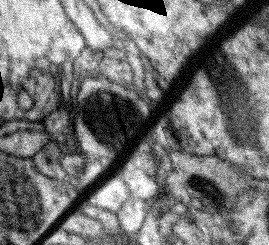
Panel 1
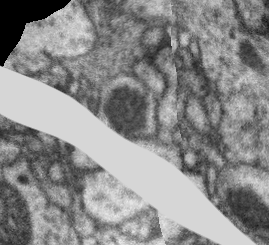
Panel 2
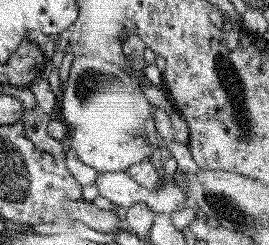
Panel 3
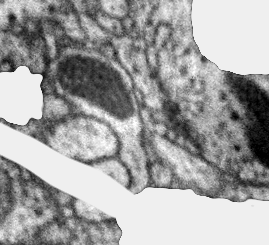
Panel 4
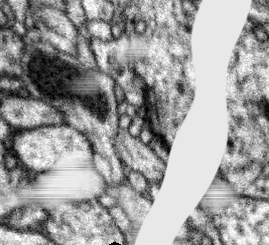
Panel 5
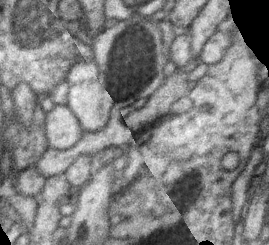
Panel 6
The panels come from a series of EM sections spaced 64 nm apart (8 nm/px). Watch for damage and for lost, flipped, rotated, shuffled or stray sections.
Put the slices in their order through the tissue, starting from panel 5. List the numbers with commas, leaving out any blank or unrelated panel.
5, 4, 6, 1, 3, 2

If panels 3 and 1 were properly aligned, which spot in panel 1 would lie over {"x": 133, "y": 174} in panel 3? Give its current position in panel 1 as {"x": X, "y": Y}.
{"x": 126, "y": 180}

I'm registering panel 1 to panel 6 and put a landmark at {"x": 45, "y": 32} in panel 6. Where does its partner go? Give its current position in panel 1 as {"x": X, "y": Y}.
{"x": 25, "y": 198}

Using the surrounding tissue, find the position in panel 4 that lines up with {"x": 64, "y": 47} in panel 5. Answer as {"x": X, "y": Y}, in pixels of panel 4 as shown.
{"x": 83, "y": 43}

